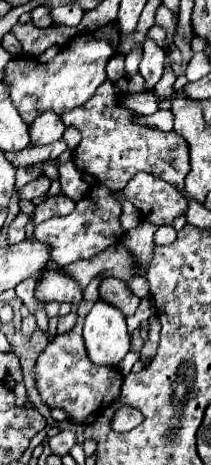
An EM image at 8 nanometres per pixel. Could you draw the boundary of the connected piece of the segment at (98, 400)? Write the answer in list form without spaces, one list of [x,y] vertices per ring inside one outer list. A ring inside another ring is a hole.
[[[78,317],[76,327],[70,333],[56,335],[48,347],[40,353],[34,365],[34,381],[42,401],[48,407],[58,407],[68,415],[70,423],[84,425],[90,417],[98,417],[106,407],[120,401],[122,373],[116,367],[94,365],[86,357],[82,339],[82,317]]]

